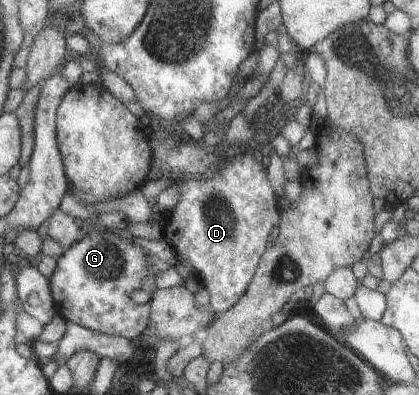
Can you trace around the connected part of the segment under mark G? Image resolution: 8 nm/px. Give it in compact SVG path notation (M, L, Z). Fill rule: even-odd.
M96 227L57 258L49 280L58 314L66 322L91 331L138 342L149 326L151 308L148 305L137 306L132 292L144 290L151 293L158 289L154 282L155 274L146 267L148 258L149 252L132 246L130 238L119 237L114 230Z

